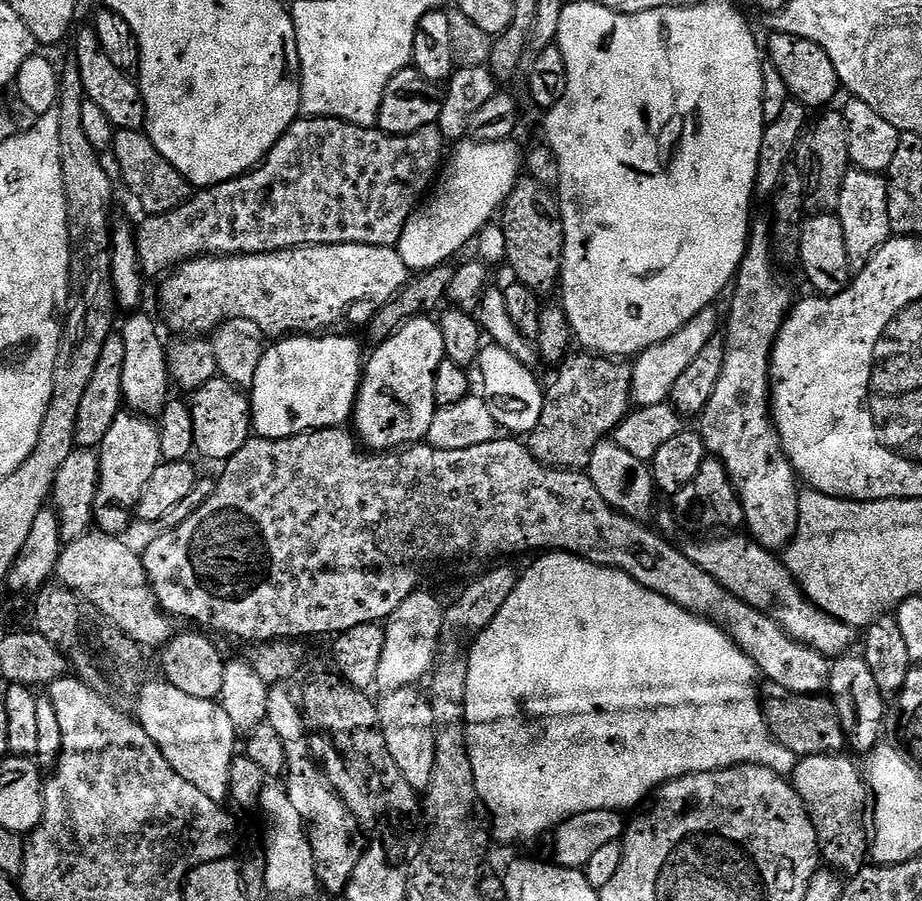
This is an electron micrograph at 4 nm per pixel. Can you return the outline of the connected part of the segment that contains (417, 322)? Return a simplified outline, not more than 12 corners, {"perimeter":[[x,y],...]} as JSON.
{"perimeter":[[415,316],[362,368],[354,432],[372,452],[428,435],[439,323]]}

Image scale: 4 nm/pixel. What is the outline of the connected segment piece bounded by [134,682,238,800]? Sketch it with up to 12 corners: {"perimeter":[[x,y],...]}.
{"perimeter":[[145,683],[135,719],[190,786],[220,798],[237,755],[217,701]]}

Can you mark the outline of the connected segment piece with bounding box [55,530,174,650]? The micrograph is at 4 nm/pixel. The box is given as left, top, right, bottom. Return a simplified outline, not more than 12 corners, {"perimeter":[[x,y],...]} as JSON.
{"perimeter":[[99,530],[60,549],[55,579],[141,649],[173,621],[141,553]]}

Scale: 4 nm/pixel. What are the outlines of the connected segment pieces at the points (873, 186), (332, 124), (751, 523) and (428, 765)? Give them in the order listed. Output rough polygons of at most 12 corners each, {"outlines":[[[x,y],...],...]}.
{"outlines":[[[853,167],[835,215],[853,273],[894,236],[887,179]],[[441,85],[373,127],[296,119],[251,172],[134,228],[141,272],[395,247],[433,187]],[[756,218],[698,431],[747,535],[783,550],[802,488],[772,421],[794,292]],[[416,686],[376,709],[390,758],[417,794],[436,754],[432,702]]]}

